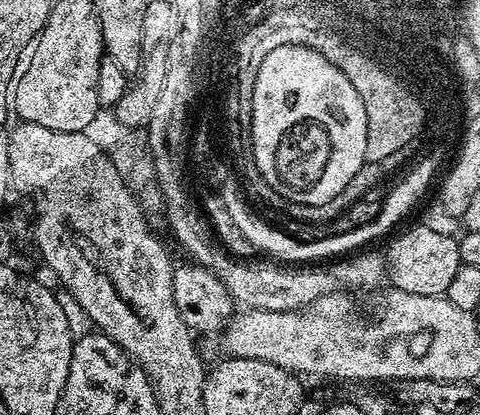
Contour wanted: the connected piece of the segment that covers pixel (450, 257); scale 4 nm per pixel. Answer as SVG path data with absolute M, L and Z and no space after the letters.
M418 224L407 232L402 232L385 249L385 279L391 285L408 294L424 294L425 296L445 296L452 277L462 265L458 241L446 232L437 232L426 224Z

